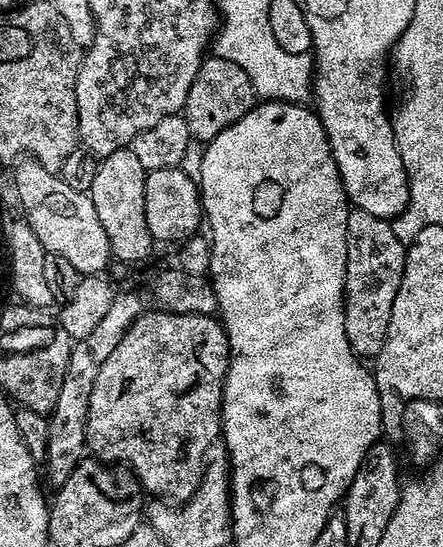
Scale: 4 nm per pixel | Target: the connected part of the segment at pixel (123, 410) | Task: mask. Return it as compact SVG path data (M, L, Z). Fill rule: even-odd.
M163 310L145 311L133 324L130 330L114 346L114 354L102 362L102 370L98 370L98 379L94 382L94 390L90 394L90 410L88 411L88 442L93 457L105 462L119 462L129 466L136 473L136 479L145 493L153 492L156 498L173 498L175 501L188 500L198 486L201 485L200 471L204 468L204 455L212 448L212 443L219 441L222 436L220 423L220 409L224 406L224 379L228 373L228 335L224 332L224 325L215 315L182 314Z

